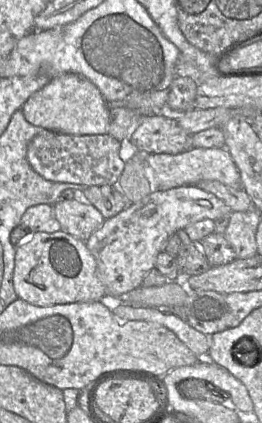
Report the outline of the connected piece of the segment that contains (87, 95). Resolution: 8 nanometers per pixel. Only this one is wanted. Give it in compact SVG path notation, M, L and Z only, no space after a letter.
M78 74L53 77L21 110L28 122L46 130L73 135L108 134L110 105L93 82Z

